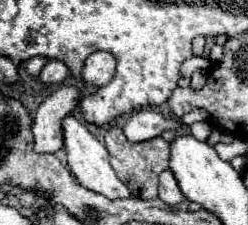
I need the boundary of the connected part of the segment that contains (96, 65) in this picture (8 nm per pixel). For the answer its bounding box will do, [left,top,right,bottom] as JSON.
[82,52,116,86]

